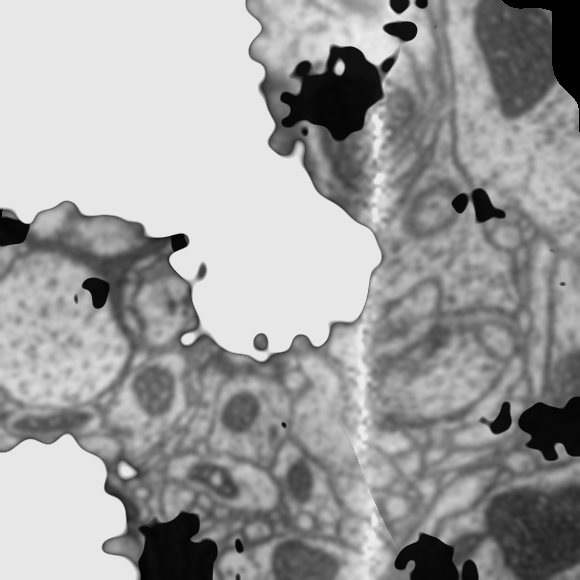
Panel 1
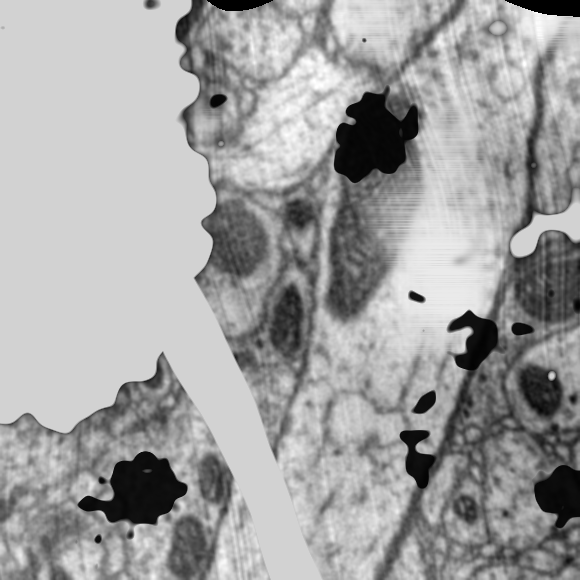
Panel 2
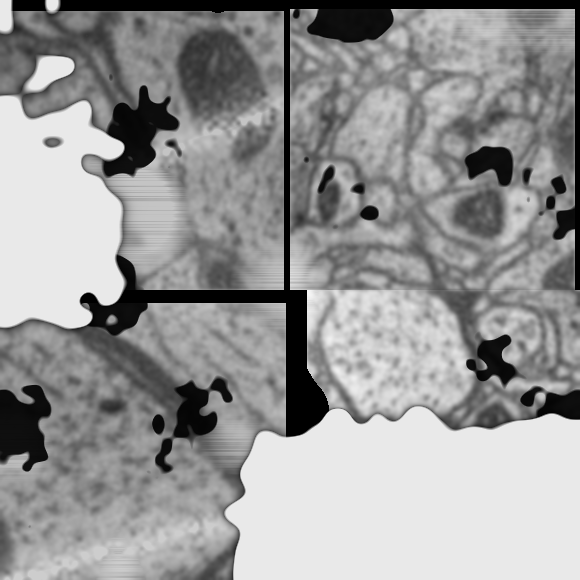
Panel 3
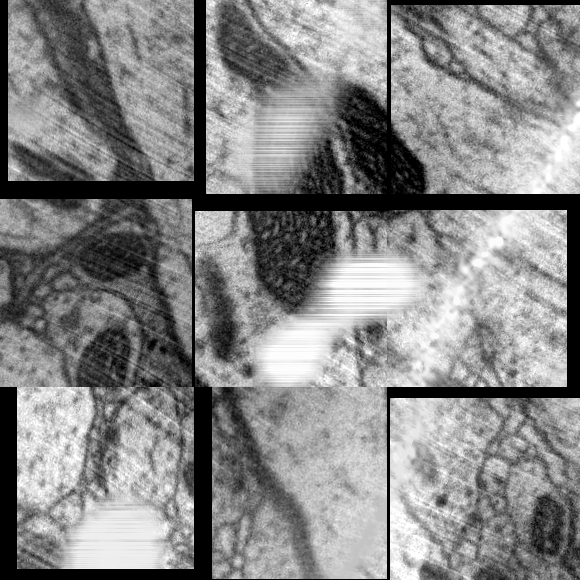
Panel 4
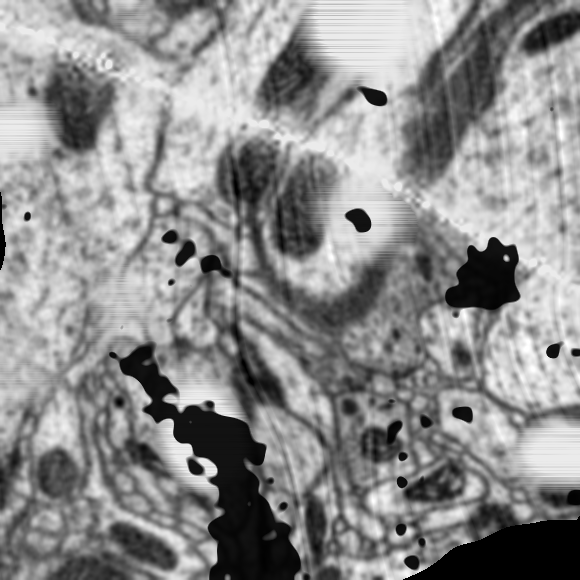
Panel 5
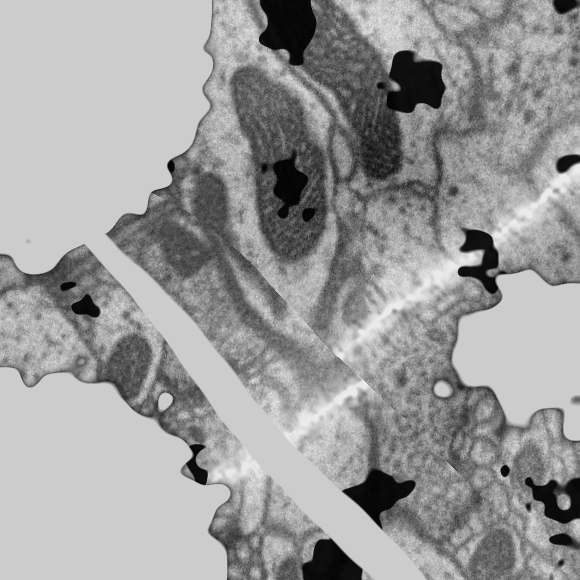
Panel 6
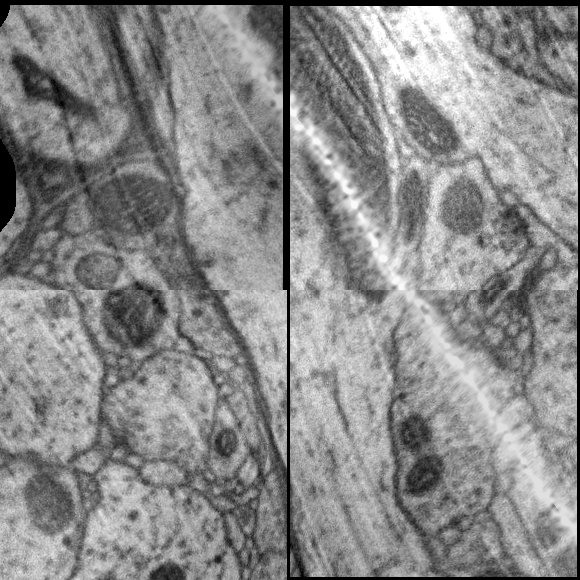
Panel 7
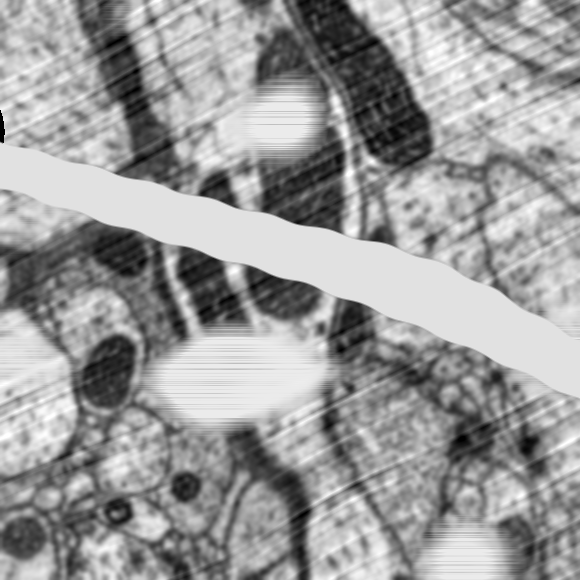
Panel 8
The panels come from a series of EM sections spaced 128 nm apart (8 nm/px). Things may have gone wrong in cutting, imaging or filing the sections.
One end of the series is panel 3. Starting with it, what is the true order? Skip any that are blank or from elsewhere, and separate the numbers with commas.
3, 1, 5, 6, 8, 4, 7, 2

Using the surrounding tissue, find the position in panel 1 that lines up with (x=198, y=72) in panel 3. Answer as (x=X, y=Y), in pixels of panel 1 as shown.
(x=494, y=26)

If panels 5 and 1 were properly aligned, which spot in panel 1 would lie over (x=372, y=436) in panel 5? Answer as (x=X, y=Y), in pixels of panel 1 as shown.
(x=241, y=403)

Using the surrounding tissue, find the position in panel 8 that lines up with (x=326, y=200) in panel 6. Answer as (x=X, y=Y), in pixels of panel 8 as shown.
(x=342, y=194)

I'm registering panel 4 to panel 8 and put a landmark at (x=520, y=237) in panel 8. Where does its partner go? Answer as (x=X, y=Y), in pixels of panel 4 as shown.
(x=502, y=296)

